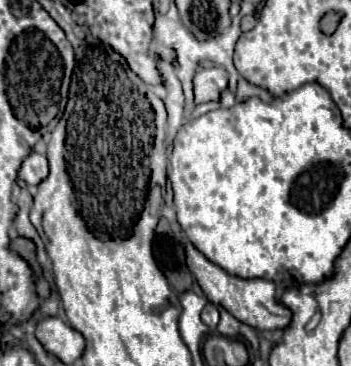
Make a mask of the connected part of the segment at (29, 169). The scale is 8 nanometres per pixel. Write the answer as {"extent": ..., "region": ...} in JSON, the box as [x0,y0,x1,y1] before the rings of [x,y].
{"extent":[18,151,48,185],"region":[[[32,151],[22,161],[20,173],[18,173],[18,177],[22,181],[26,181],[28,185],[38,185],[46,175],[48,175],[48,159],[46,159],[46,155],[40,155],[36,151]]]}

